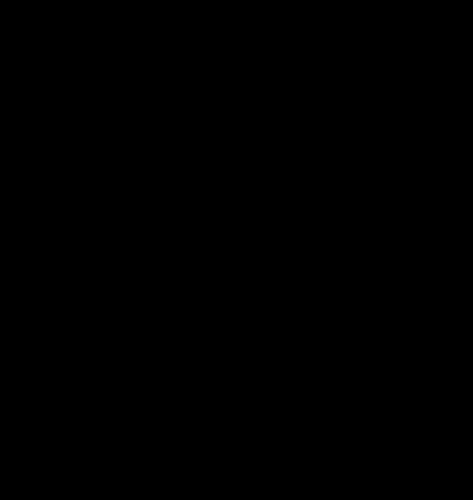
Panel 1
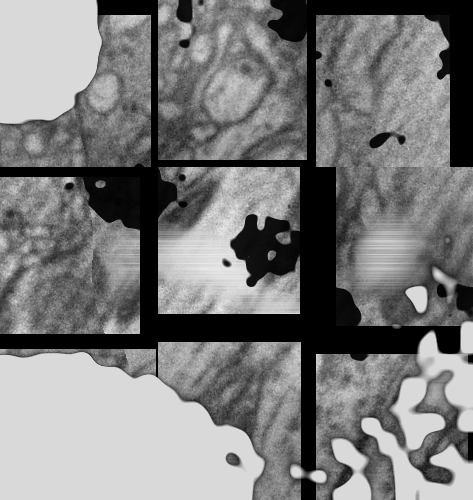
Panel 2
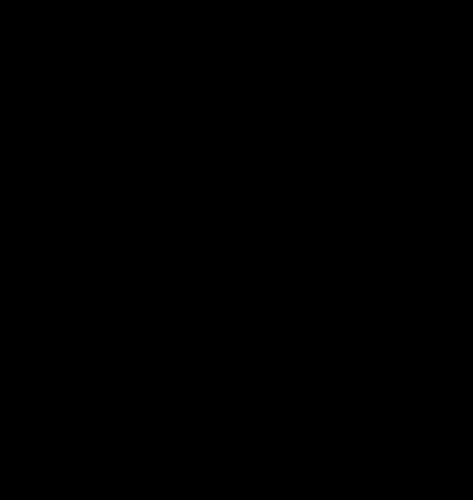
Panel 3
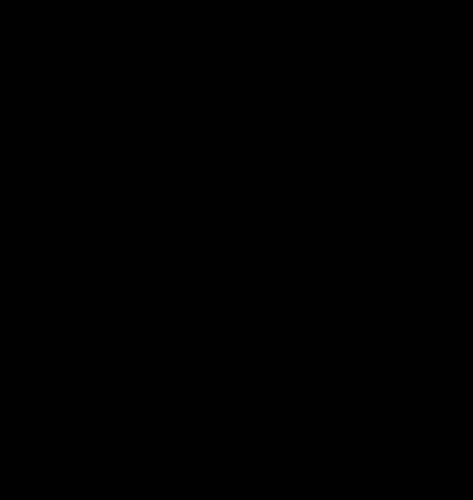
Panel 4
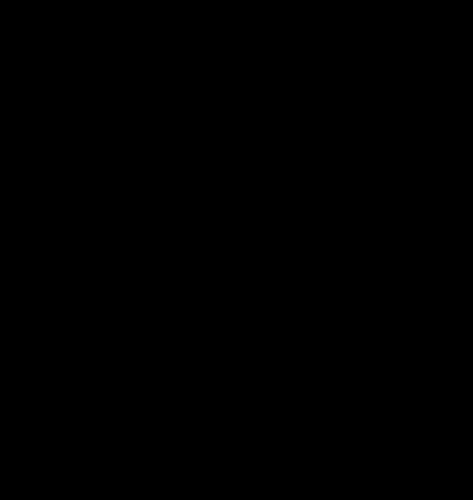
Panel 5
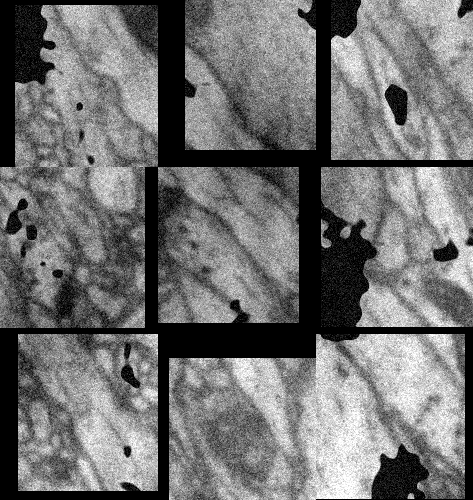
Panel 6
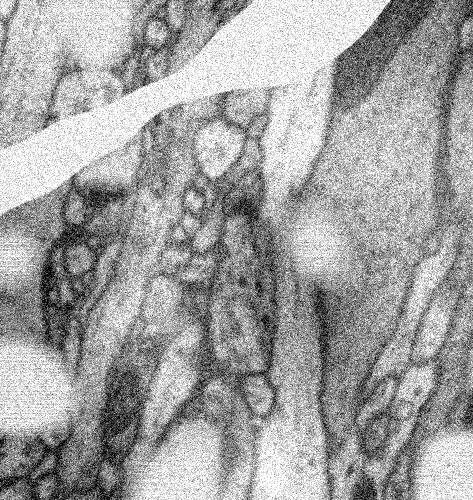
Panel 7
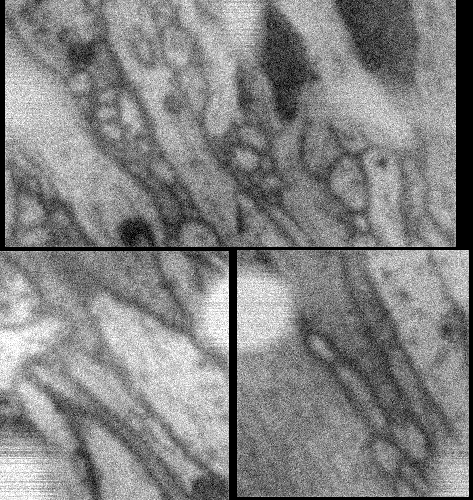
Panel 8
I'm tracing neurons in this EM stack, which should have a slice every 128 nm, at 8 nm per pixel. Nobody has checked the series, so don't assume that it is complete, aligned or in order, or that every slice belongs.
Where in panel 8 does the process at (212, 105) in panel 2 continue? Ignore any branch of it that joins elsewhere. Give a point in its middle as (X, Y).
(347, 184)

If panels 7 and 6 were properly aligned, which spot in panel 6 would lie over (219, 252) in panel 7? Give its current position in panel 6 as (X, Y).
(182, 247)

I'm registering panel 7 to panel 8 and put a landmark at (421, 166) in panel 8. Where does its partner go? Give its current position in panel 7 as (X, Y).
(280, 182)

